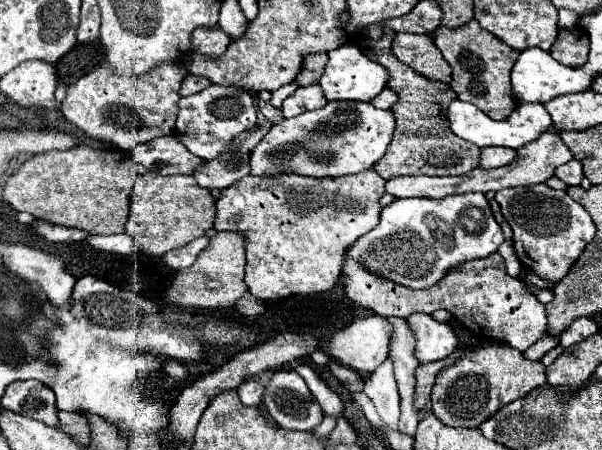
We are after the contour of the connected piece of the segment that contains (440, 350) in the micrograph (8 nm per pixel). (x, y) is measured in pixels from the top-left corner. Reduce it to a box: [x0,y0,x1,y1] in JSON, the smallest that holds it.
[414,325,456,363]

